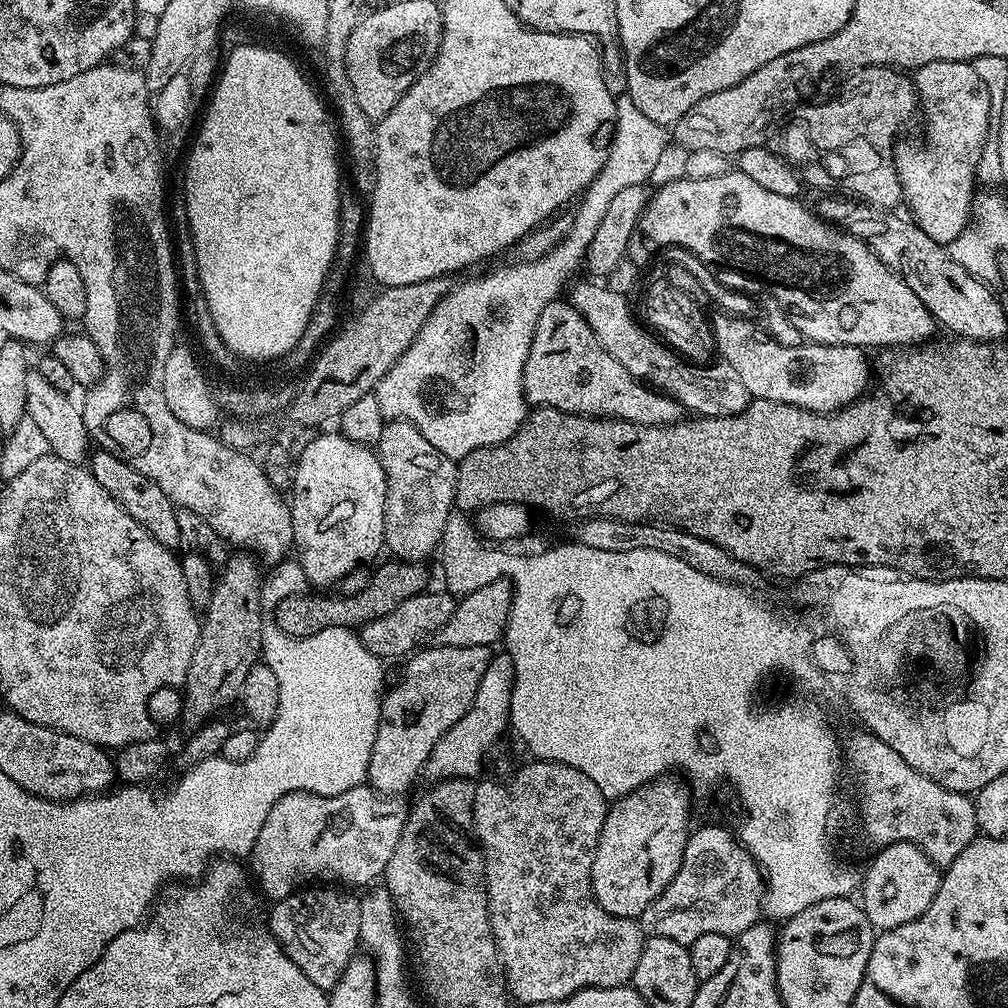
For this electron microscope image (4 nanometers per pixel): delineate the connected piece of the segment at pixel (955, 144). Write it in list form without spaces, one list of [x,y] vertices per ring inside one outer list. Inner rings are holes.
[[[930,62],[915,69],[914,83],[919,107],[922,109],[922,120],[928,123],[928,142],[925,148],[915,148],[910,144],[895,153],[896,173],[900,179],[900,190],[903,203],[908,203],[911,219],[934,242],[947,246],[962,234],[969,223],[969,216],[974,199],[972,182],[977,179],[979,158],[984,144],[990,137],[989,100],[987,88],[968,62]]]

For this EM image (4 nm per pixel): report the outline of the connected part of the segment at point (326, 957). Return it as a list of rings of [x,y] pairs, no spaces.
[[[304,886],[275,901],[267,913],[268,929],[284,953],[314,982],[331,990],[342,978],[360,944],[360,896],[340,886]]]

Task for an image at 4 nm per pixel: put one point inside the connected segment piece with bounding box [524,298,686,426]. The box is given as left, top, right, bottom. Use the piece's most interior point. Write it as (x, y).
(566, 367)

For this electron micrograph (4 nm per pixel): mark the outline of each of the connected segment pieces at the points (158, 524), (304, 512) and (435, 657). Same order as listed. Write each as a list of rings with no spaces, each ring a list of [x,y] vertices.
[[[103,450],[91,453],[90,471],[92,477],[98,482],[98,486],[102,486],[102,490],[106,490],[106,494],[110,494],[110,498],[114,498],[114,502],[118,502],[118,506],[122,506],[122,510],[126,510],[126,514],[130,514],[130,518],[134,518],[134,522],[141,524],[159,544],[173,550],[181,547],[175,517],[177,507],[164,493],[162,486],[158,486],[158,482],[146,478],[146,474],[138,474],[134,466],[122,462],[114,454]]]
[[[333,430],[333,432],[324,432],[321,434],[321,436],[314,437],[313,440],[310,441],[309,444],[306,445],[305,448],[301,450],[300,456],[298,452],[298,459],[295,461],[295,464],[294,464],[294,475],[291,477],[291,480],[290,480],[290,489],[291,488],[292,488],[292,500],[290,496],[290,507],[292,509],[292,538],[294,541],[294,552],[300,561],[302,570],[306,574],[306,578],[308,579],[309,585],[311,585],[313,589],[324,590],[324,589],[327,589],[327,588],[324,588],[327,586],[327,584],[334,583],[335,585],[337,582],[340,582],[343,579],[343,577],[347,575],[348,572],[354,571],[355,568],[359,568],[361,566],[367,565],[369,563],[367,560],[374,559],[375,556],[379,554],[379,552],[382,552],[382,549],[384,548],[384,507],[386,506],[386,490],[388,489],[388,487],[386,486],[386,478],[384,477],[384,471],[382,470],[382,466],[380,465],[380,458],[379,456],[376,455],[375,451],[373,451],[373,449],[369,447],[369,445],[357,444],[356,442],[348,438],[346,435],[343,435],[336,430]]]
[[[436,644],[421,647],[407,657],[408,665],[400,676],[400,681],[392,689],[383,693],[380,702],[380,721],[374,738],[374,750],[370,750],[367,783],[376,791],[385,794],[402,794],[416,778],[416,774],[425,769],[432,747],[440,735],[449,726],[459,722],[470,710],[474,698],[478,694],[478,686],[482,682],[482,674],[486,674],[490,652],[482,646],[450,646]]]

